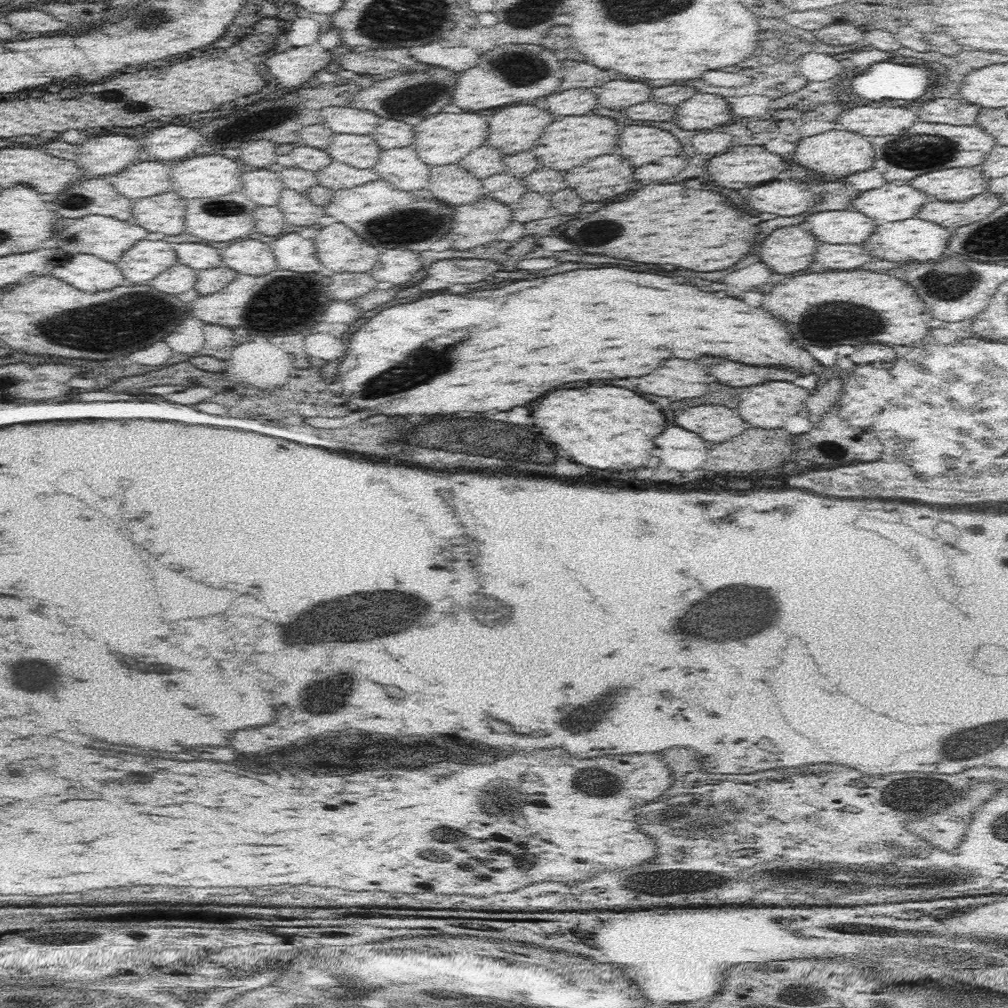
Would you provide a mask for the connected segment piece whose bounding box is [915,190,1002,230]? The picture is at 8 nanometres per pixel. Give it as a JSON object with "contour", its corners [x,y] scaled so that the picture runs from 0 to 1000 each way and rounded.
{"contour":[[[978,188],[952,200],[924,198],[915,204],[908,214],[947,228],[982,214],[992,203],[992,195]]]}

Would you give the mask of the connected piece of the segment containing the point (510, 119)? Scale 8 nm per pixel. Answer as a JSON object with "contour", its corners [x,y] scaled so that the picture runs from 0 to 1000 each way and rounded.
{"contour":[[[522,103],[498,107],[484,119],[484,143],[498,153],[526,149],[546,121],[548,115],[542,107]]]}

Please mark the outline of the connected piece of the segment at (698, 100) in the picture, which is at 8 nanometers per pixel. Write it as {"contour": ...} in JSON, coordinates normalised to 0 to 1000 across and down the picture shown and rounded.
{"contour":[[[690,92],[671,106],[669,118],[679,129],[711,129],[728,121],[723,101],[708,92]]]}

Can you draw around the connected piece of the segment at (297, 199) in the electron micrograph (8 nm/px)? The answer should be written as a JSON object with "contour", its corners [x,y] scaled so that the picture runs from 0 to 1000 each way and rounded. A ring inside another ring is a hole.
{"contour":[[[282,187],[279,188],[275,203],[283,214],[283,224],[288,226],[290,222],[294,224],[317,224],[313,222],[319,218],[321,210],[313,202],[310,202],[304,192],[294,190],[293,188]]]}

